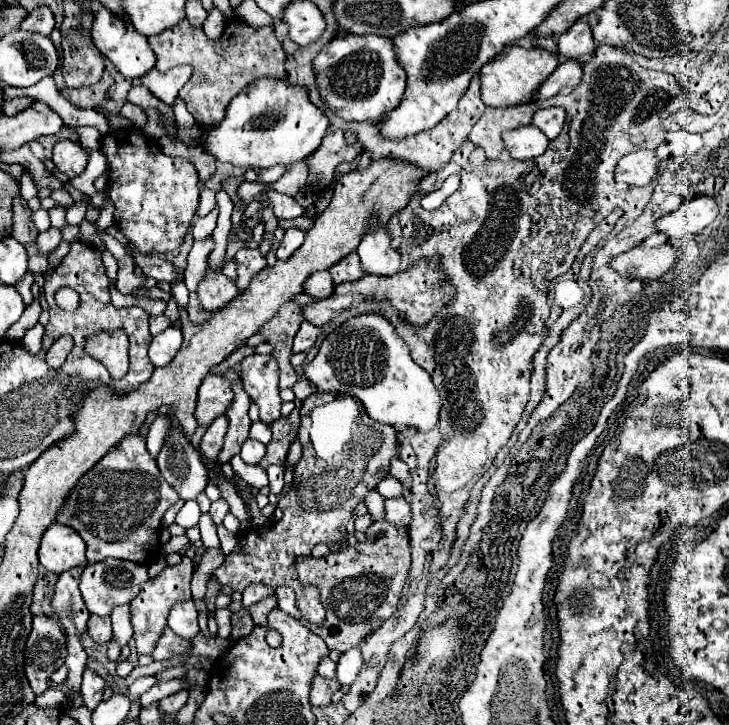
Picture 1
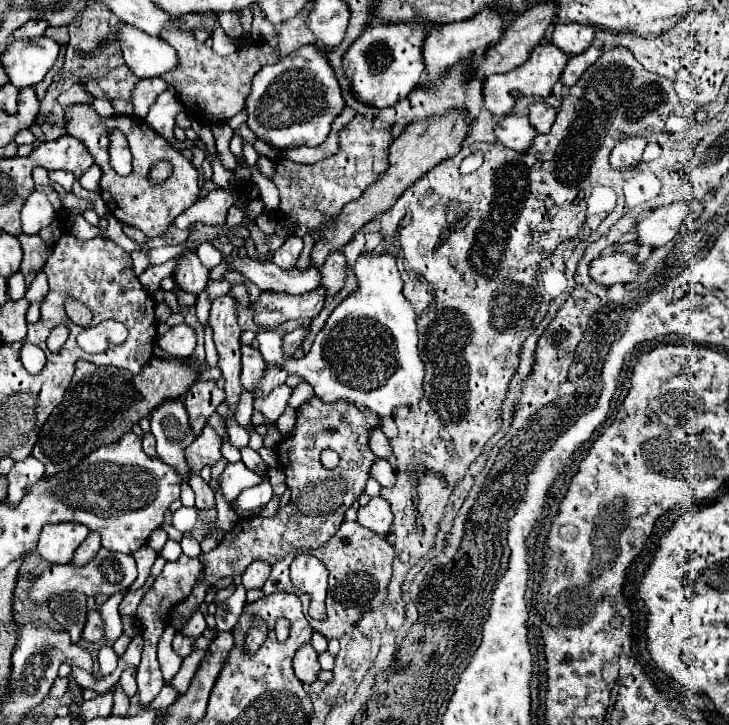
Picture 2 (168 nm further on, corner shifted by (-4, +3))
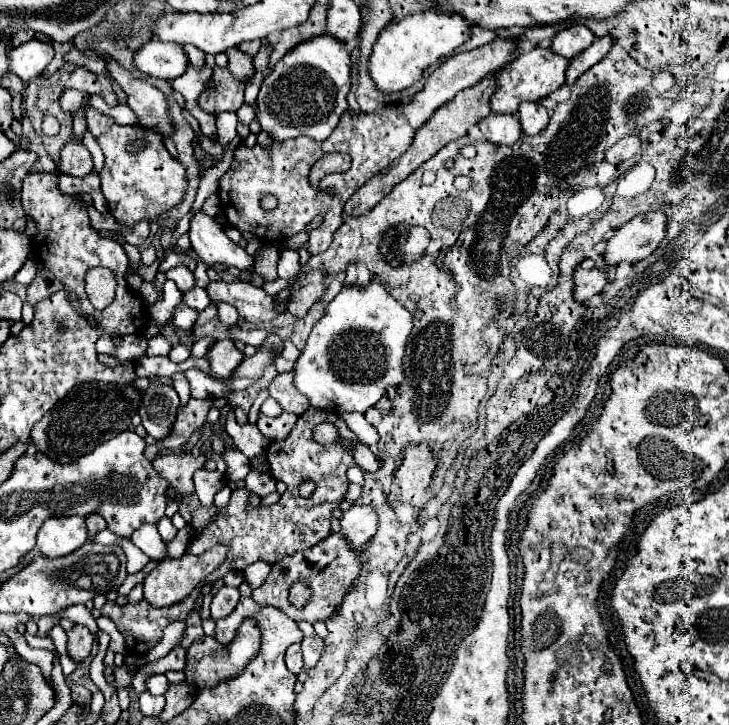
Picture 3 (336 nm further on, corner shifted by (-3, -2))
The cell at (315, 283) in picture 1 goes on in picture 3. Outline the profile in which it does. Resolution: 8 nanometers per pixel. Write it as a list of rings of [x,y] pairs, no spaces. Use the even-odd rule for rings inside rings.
[[[201,211],[195,213],[191,219],[191,243],[197,255],[203,259],[207,267],[223,265],[223,267],[235,267],[241,273],[253,273],[253,257],[245,253],[243,247],[233,243],[223,227],[219,227],[213,217],[203,215]]]

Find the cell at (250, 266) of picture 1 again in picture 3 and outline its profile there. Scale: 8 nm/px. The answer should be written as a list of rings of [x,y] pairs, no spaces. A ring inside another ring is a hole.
[[[227,303],[218,304],[218,317],[221,323],[227,326],[233,326],[237,324],[239,320],[239,314],[237,309]]]

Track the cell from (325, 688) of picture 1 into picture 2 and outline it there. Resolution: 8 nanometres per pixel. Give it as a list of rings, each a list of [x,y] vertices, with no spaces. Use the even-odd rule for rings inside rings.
[[[304,644],[302,648],[298,648],[298,652],[294,656],[294,674],[306,686],[316,680],[316,674],[320,670],[320,664],[318,664],[316,656],[318,654],[310,644]]]

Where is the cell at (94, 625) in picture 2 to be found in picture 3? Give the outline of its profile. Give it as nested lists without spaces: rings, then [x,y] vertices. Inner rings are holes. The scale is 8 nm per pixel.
[[[75,625],[73,629],[67,631],[67,649],[73,661],[83,661],[85,657],[89,657],[91,647],[95,643],[95,637],[89,633],[89,629],[85,625]]]

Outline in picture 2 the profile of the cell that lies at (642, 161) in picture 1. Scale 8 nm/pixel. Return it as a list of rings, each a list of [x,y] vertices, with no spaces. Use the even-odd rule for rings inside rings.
[[[640,136],[620,140],[620,144],[616,144],[616,148],[610,154],[612,168],[620,170],[624,166],[636,166],[642,160],[646,144],[648,144],[646,138],[640,138]]]

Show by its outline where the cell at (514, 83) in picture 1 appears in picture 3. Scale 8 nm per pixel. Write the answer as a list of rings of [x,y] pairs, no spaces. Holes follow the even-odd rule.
[[[535,47],[523,55],[519,55],[511,65],[503,67],[497,77],[497,89],[491,95],[491,111],[495,113],[517,113],[517,107],[523,101],[539,101],[559,89],[565,83],[565,71],[569,61],[565,57],[555,55],[551,49]]]

